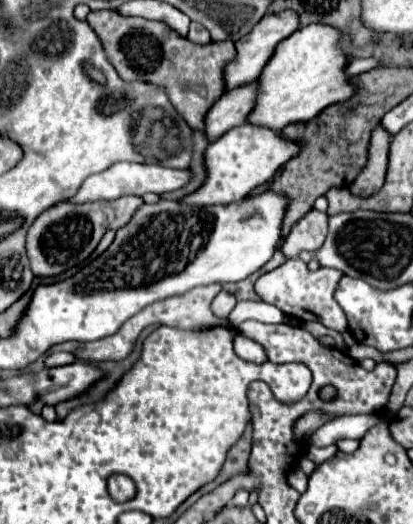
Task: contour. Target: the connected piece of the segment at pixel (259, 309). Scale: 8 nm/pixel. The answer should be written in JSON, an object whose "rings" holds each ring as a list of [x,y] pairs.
{"rings":[[[238,301],[234,311],[228,315],[228,319],[234,327],[238,327],[242,321],[248,319],[262,321],[262,323],[282,323],[284,313],[266,301]]]}

